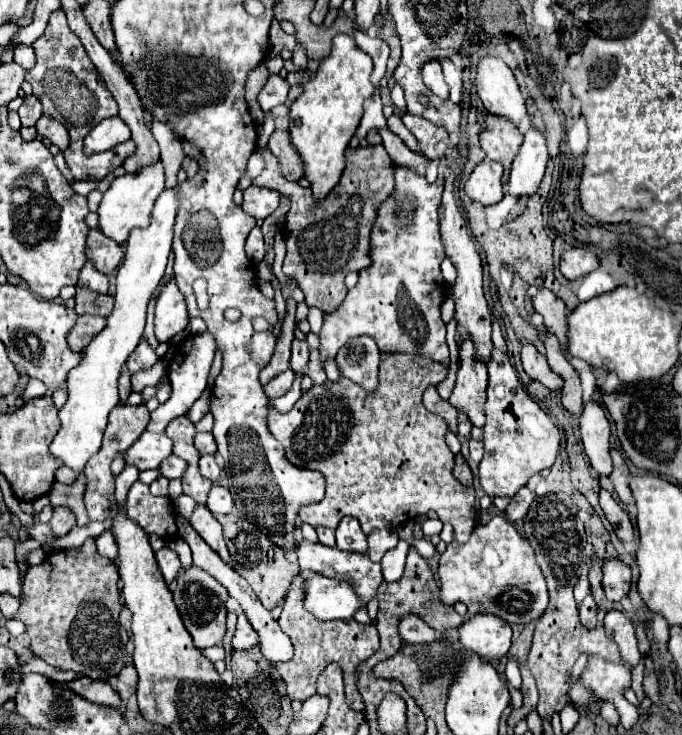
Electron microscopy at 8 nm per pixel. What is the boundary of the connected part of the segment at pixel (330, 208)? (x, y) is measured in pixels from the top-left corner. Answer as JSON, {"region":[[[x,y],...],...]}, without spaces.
{"region":[[[369,145],[359,149],[347,149],[347,167],[339,185],[323,199],[315,201],[311,189],[303,189],[297,181],[283,177],[277,157],[271,151],[263,151],[265,169],[253,181],[259,187],[275,189],[291,199],[291,209],[285,221],[287,257],[283,273],[293,277],[305,293],[309,307],[319,307],[325,313],[333,313],[347,295],[343,283],[351,271],[363,271],[369,265],[369,235],[377,219],[379,205],[395,191],[395,163],[383,145]]]}

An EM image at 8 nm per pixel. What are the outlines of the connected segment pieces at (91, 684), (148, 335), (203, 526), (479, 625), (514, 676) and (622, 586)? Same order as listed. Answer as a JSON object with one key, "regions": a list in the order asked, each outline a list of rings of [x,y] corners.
{"regions":[[[[83,677],[83,679],[71,681],[71,683],[67,683],[67,685],[71,685],[71,689],[73,689],[75,693],[83,695],[83,697],[89,699],[89,701],[123,709],[123,701],[121,701],[119,693],[117,693],[107,681],[91,681],[89,677]]],[[[157,293],[153,295],[150,299],[147,307],[147,316],[146,316],[146,325],[144,328],[143,336],[147,339],[151,348],[155,351],[157,345],[159,344],[158,340],[154,334],[154,311],[155,311],[155,303],[156,303]]],[[[197,505],[195,511],[191,513],[189,517],[189,523],[191,527],[205,539],[205,543],[217,551],[217,555],[229,563],[229,551],[227,551],[227,545],[223,541],[223,533],[221,533],[221,523],[211,515],[211,511],[205,507],[205,505]]],[[[475,615],[459,627],[465,649],[493,661],[507,655],[511,647],[511,625],[495,615]]],[[[507,655],[507,657],[508,662],[504,671],[505,676],[512,686],[514,686],[517,689],[520,689],[522,685],[522,679],[518,663],[510,655]]],[[[607,559],[603,563],[603,591],[607,599],[621,601],[631,587],[631,567],[621,559]]]]}

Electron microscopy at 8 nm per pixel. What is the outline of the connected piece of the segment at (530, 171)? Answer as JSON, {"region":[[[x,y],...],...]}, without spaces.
{"region":[[[529,127],[525,133],[519,155],[513,161],[509,177],[509,193],[513,195],[533,195],[547,167],[547,145],[545,133],[537,127]]]}

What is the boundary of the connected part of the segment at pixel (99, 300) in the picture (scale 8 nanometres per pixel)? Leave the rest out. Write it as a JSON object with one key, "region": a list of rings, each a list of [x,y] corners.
{"region":[[[81,285],[75,287],[77,289],[77,305],[75,305],[75,311],[79,315],[83,313],[93,313],[93,315],[103,315],[103,317],[109,317],[111,315],[111,309],[113,309],[113,297],[111,295],[101,295],[101,293],[91,293],[91,289],[83,289]]]}

